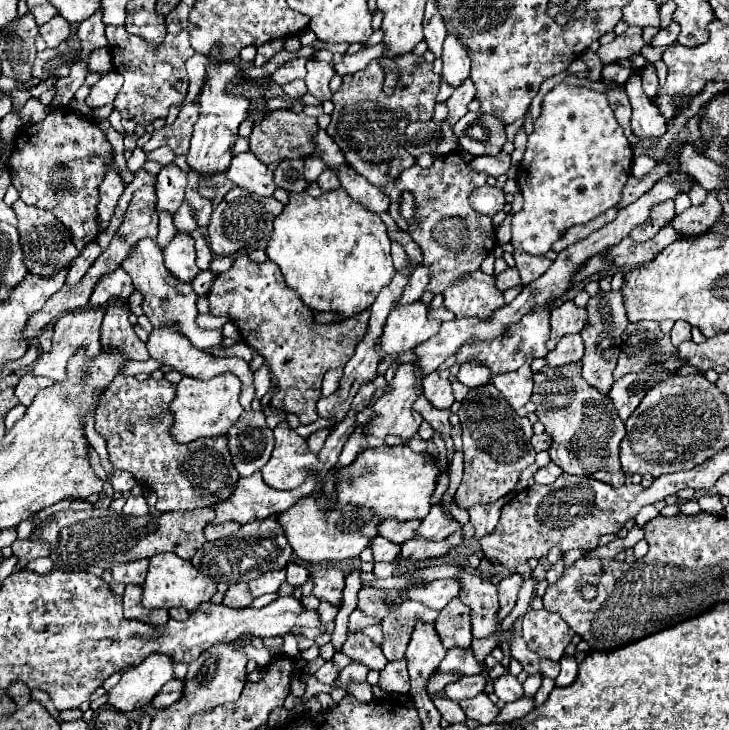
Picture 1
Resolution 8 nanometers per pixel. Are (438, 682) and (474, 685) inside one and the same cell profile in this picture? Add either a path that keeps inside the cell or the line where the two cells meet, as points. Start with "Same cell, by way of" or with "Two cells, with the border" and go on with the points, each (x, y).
Two cells, with the border (442, 695), (443, 690), (450, 683), (455, 683), (457, 680), (460, 680), (460, 677), (463, 676)

